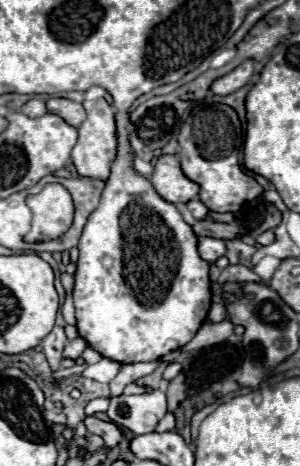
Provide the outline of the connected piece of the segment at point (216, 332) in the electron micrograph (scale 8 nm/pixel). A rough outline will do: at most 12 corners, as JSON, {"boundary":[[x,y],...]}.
{"boundary":[[229,320],[205,322],[181,348],[193,352],[221,344],[233,334]]}

